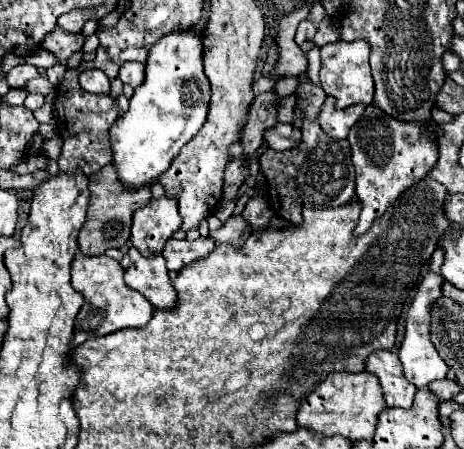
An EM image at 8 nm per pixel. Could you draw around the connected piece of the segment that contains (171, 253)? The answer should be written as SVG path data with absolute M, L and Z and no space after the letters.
M200 236L196 240L168 240L162 256L166 258L166 268L168 270L182 270L186 264L204 258L214 250L214 240L210 236Z

